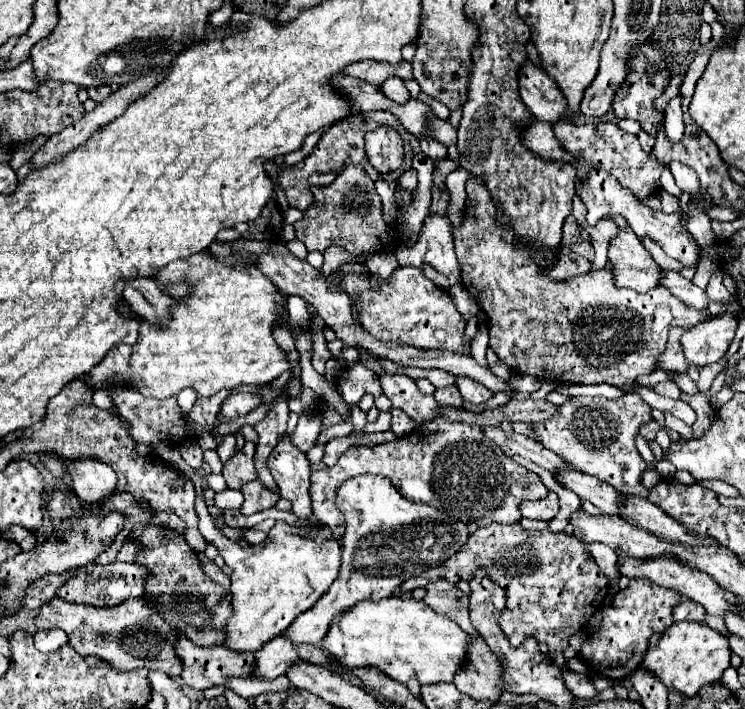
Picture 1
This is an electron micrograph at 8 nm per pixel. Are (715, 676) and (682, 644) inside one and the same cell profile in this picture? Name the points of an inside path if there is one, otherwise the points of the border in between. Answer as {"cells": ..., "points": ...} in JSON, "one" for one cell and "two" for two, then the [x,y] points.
{"cells":"one","points":[[697,662]]}

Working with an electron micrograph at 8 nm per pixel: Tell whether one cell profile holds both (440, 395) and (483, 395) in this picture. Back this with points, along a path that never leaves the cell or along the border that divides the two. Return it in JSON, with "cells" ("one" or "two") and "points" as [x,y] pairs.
{"cells":"two","points":[[454,385],[457,387],[458,393],[460,393],[464,400]]}

